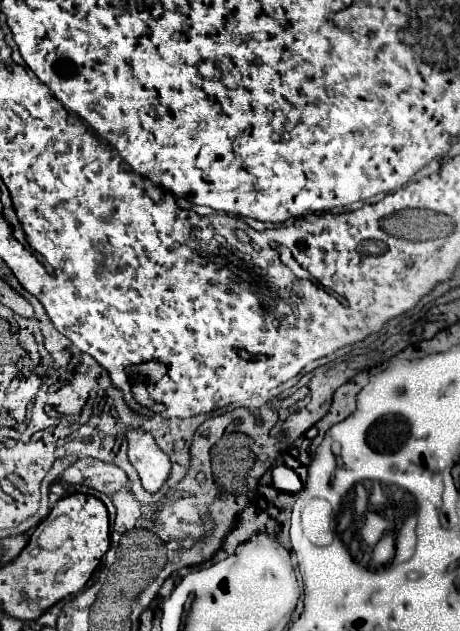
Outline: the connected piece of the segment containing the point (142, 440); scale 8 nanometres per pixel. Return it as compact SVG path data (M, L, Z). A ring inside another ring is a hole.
M130 428L126 432L126 440L130 464L138 470L142 486L148 492L156 492L170 474L168 456L156 446L152 434L142 428Z

